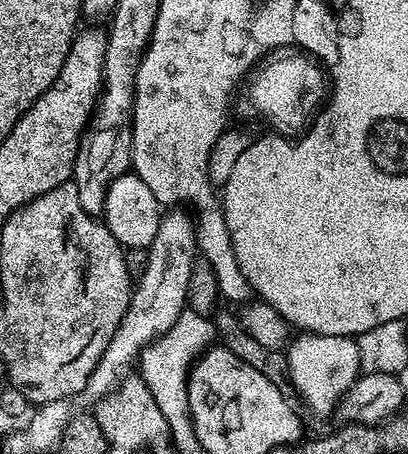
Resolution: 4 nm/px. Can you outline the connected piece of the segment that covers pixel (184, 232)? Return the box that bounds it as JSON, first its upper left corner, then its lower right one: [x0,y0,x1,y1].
[82,207,197,403]

